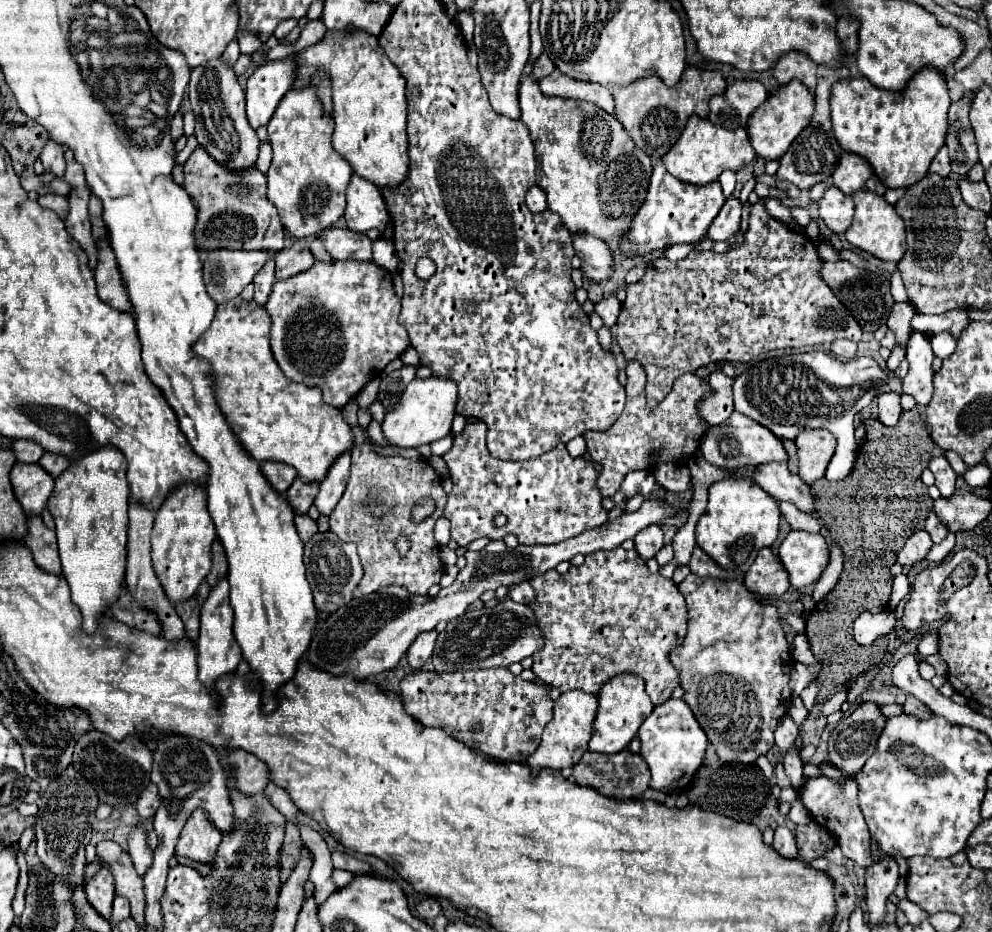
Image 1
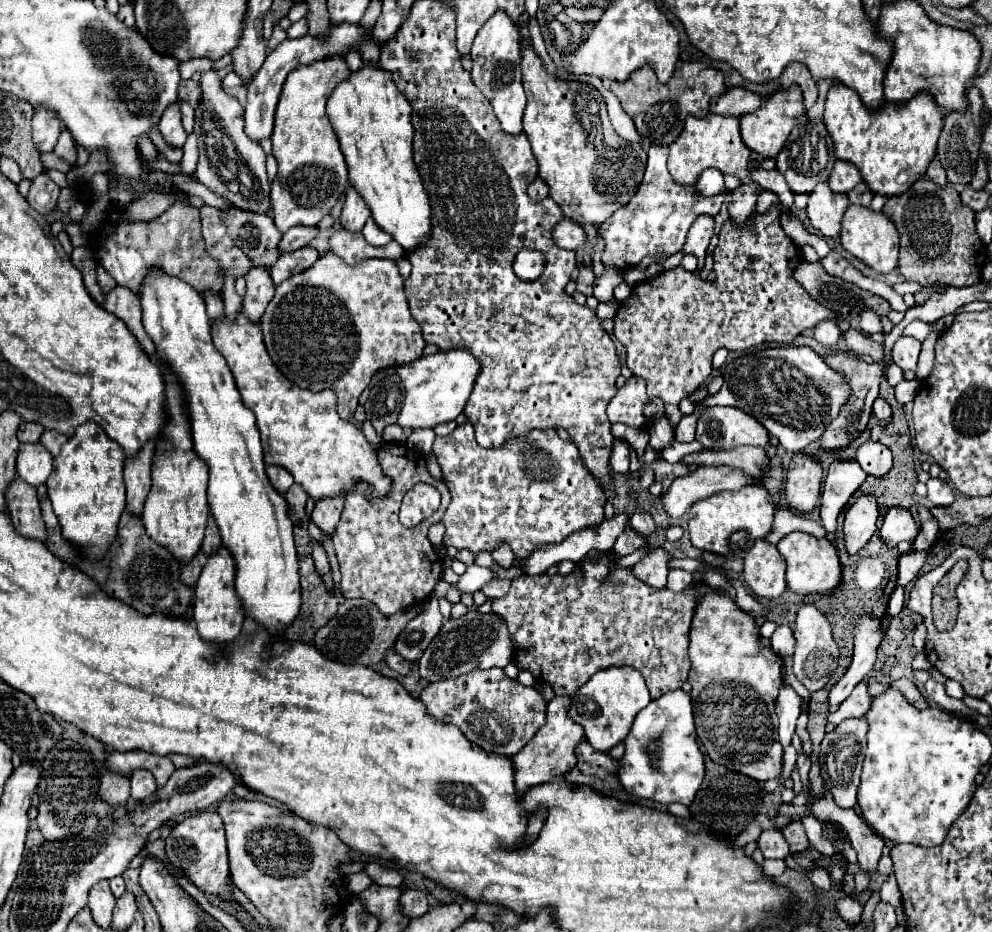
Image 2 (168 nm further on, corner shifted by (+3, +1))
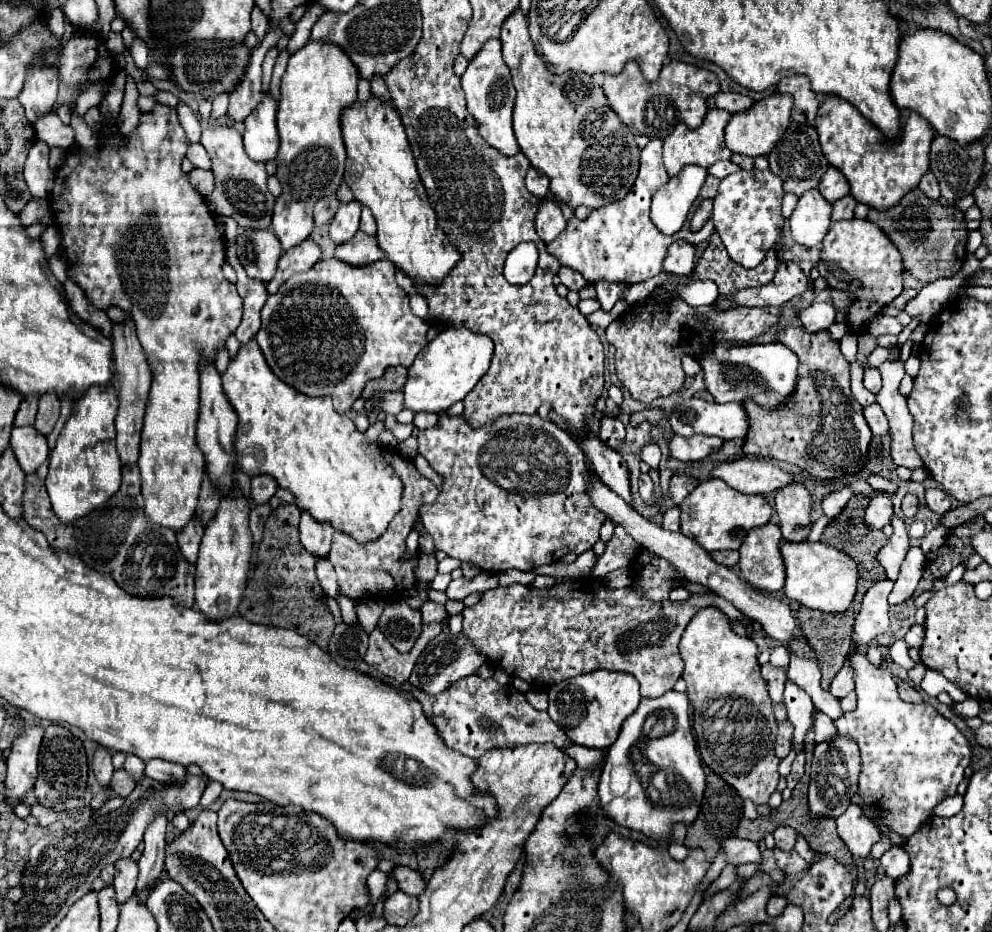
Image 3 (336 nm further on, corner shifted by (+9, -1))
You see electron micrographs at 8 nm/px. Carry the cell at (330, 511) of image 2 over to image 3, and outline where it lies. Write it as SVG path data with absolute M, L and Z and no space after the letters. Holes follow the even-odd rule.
M309 513L301 515L299 541L305 547L305 551L313 553L313 557L323 559L329 555L331 535L333 535L333 527L329 523L317 523L315 519L311 519Z

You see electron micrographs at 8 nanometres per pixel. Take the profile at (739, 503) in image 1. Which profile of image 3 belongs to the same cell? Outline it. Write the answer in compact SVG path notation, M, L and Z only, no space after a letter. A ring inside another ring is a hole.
M707 479L699 483L679 505L679 509L681 509L681 533L685 537L695 539L709 553L723 549L739 549L747 531L757 525L769 523L769 517L773 513L773 507L765 497L733 491L729 489L727 483L721 483L721 479Z

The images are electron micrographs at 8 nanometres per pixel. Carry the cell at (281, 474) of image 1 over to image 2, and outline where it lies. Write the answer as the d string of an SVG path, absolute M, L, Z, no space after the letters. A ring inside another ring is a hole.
M269 465L269 467L267 467L267 477L269 477L271 485L273 485L281 495L293 485L291 473L287 473L287 469L283 469L283 467L279 467L279 465Z

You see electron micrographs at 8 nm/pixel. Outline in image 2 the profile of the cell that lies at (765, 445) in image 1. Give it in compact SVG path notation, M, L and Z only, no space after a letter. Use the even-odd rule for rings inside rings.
M709 407L697 423L697 441L705 449L731 449L739 445L761 447L769 457L777 447L771 445L767 429L751 415L733 407Z

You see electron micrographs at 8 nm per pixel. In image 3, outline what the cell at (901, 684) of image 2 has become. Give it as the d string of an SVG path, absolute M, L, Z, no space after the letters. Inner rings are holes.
M899 683L897 691L899 691L899 697L901 697L903 701L907 701L907 703L923 703L919 691L917 691L915 687L911 687L909 683Z

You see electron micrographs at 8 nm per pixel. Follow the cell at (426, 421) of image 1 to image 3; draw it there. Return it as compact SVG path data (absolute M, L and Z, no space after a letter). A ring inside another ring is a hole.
M447 327L437 333L433 341L425 345L425 349L417 355L409 369L409 379L403 387L405 393L405 407L413 413L427 411L427 413L441 413L449 409L453 403L461 401L485 375L489 369L493 355L493 341L487 335Z

